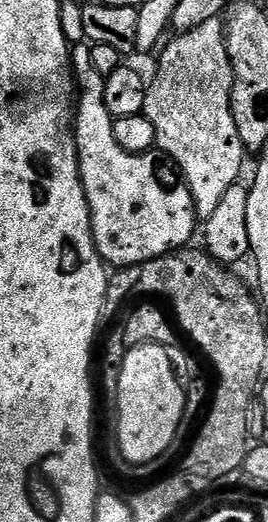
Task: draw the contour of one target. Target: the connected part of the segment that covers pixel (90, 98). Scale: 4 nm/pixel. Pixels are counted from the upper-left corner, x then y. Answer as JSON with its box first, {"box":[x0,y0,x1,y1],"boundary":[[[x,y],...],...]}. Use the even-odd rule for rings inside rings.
{"box":[71,45,198,268],"boundary":[[[76,45],[71,48],[72,69],[78,94],[74,99],[74,130],[76,132],[76,156],[80,166],[82,189],[92,218],[92,240],[96,251],[105,264],[113,268],[140,267],[152,259],[173,254],[187,248],[192,234],[198,231],[196,202],[190,193],[183,175],[163,154],[131,155],[126,153],[118,141],[114,141],[114,120],[106,109],[104,100],[104,80],[98,69],[94,69],[92,47]]]}

